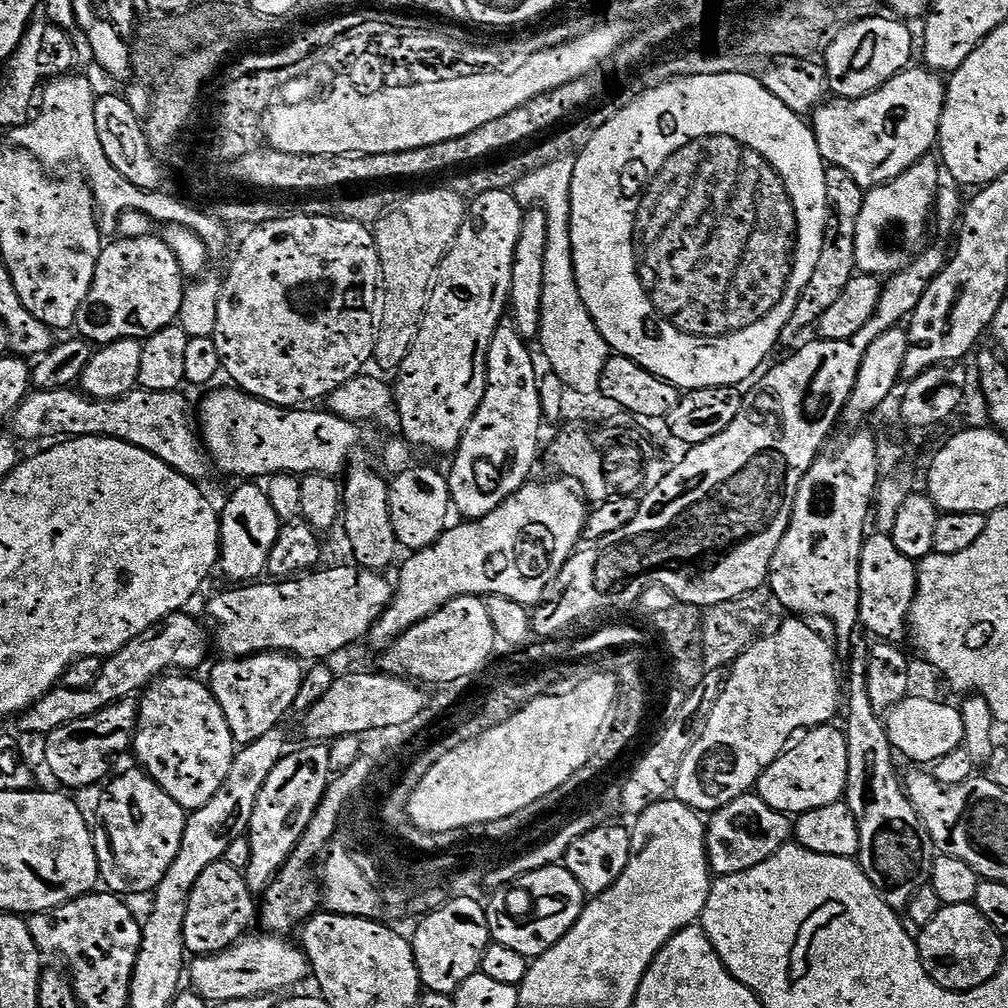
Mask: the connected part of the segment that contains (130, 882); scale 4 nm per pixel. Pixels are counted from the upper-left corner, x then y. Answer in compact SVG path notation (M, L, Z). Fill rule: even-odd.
M136 766L121 776L113 775L108 786L108 793L100 804L104 836L96 836L96 857L103 887L124 898L140 896L143 892L155 893L180 849L186 810Z

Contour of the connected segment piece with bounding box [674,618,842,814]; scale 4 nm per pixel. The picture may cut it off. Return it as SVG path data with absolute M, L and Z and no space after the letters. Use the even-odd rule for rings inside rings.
M804 618L785 619L775 632L761 636L732 661L729 676L723 681L719 696L712 701L706 730L694 742L690 754L686 754L682 770L678 770L675 799L701 814L714 813L734 802L734 798L751 793L760 775L793 743L797 733L835 721L832 719L836 711L842 708L842 672L836 669L838 652L831 639L819 636L808 624L811 623Z

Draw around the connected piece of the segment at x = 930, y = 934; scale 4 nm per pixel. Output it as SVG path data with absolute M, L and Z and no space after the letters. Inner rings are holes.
M975 903L943 905L937 916L919 929L918 943L920 960L928 977L950 992L968 992L982 986L996 976L1000 963L1006 958L1005 937L976 911Z

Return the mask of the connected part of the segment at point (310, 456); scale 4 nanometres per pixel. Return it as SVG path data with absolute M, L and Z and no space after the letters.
M235 386L227 387L210 393L200 408L198 404L198 435L215 471L217 468L228 476L244 476L240 478L280 478L285 474L296 478L313 474L336 478L349 467L352 451L360 444L360 432L356 429L359 427L353 421L344 420L327 410L308 412L312 410L280 408Z

